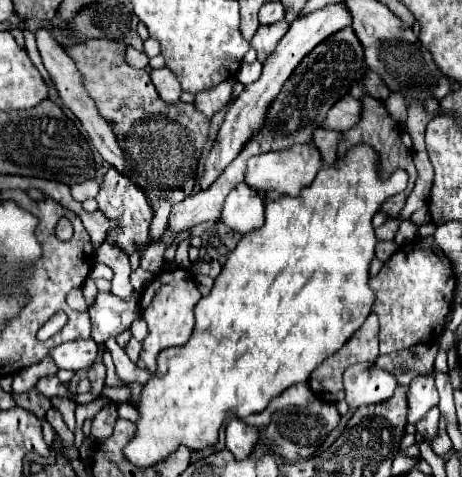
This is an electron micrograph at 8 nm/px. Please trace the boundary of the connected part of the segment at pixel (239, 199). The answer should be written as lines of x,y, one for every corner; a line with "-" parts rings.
239,183
225,199
221,221
241,235
265,223
265,203
247,183

